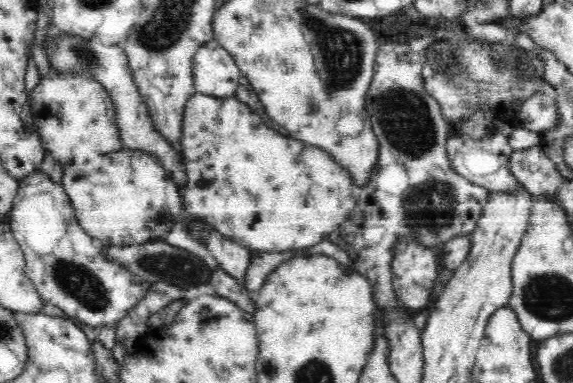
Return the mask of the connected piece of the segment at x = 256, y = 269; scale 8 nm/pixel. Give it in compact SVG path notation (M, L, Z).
M251 250L251 267L246 277L246 289L256 294L268 275L290 257L290 251L266 252Z

